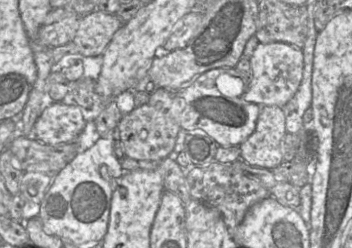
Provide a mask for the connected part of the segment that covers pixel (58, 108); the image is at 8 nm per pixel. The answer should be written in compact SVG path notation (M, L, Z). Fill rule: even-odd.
M54 102L46 107L34 125L34 138L47 145L73 143L86 126L78 105Z

